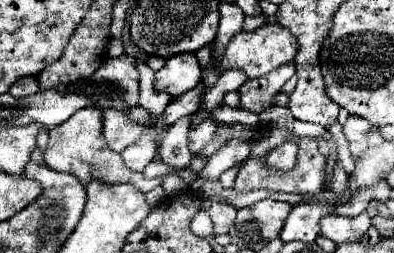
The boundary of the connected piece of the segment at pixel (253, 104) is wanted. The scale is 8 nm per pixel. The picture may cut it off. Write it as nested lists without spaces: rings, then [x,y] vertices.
[[[288,63],[286,67],[278,67],[270,75],[258,79],[246,79],[244,85],[238,89],[240,93],[238,109],[250,113],[264,113],[270,107],[274,107],[274,97],[282,91],[284,83],[294,75],[294,71],[296,71],[294,63]]]

